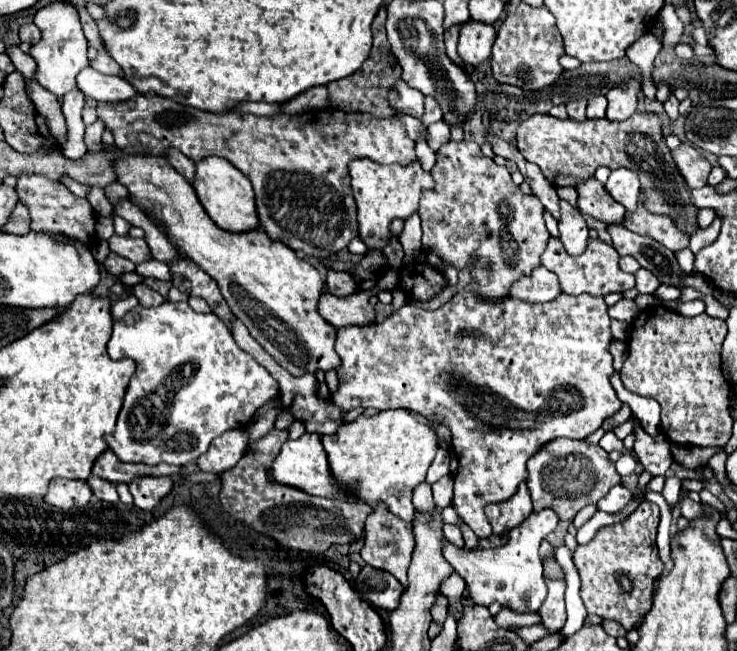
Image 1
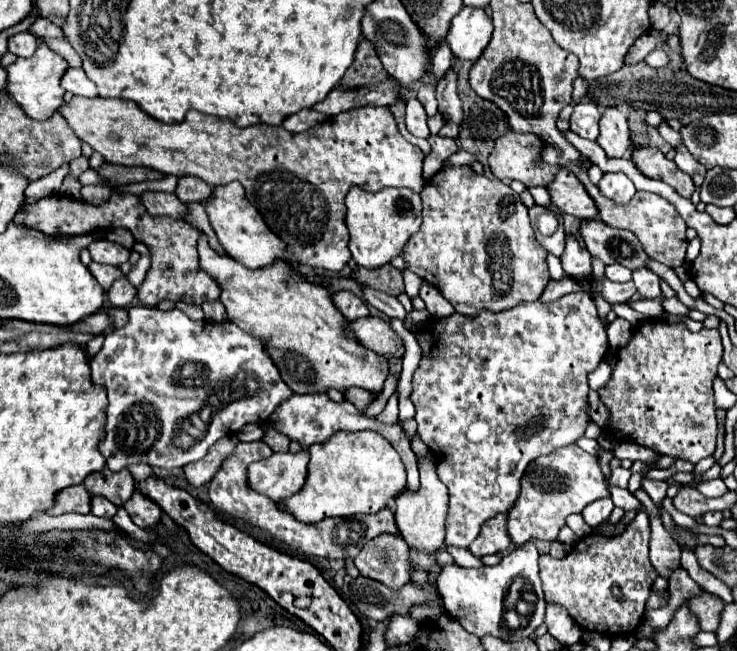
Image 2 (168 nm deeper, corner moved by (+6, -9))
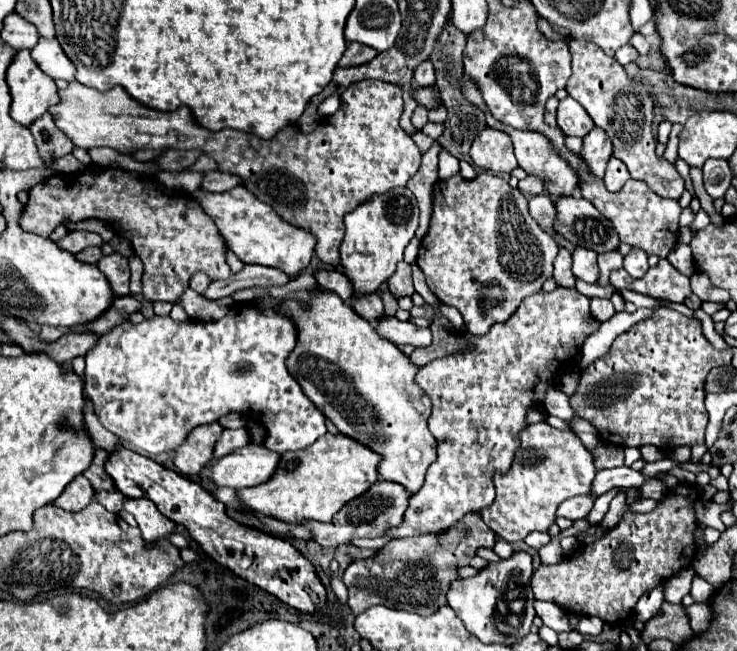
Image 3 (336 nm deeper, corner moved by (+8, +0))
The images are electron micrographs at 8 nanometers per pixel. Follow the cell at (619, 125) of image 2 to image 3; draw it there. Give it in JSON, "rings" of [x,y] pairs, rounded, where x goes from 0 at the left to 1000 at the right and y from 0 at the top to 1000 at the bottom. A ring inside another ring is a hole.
{"rings":[[[806,195],[795,210],[792,210],[792,226],[784,235],[784,241],[795,250],[798,263],[809,272],[817,275],[820,272],[820,260],[825,244],[830,241],[830,223],[828,214],[822,210],[822,204],[817,204],[817,198]]]}

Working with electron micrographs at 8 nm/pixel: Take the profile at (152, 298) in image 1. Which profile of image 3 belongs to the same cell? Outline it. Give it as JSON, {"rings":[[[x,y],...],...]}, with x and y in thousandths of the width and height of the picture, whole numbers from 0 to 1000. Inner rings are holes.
{"rings":[[[152,389],[152,392],[138,392],[130,404],[130,410],[147,425],[152,444],[157,453],[176,453],[174,444],[174,432],[176,432],[176,410],[174,410],[174,398],[166,395],[163,389]]]}

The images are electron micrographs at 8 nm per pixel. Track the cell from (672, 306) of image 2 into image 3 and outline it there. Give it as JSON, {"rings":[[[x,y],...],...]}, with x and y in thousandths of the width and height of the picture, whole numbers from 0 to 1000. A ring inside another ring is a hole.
{"rings":[[[858,379],[855,389],[847,395],[847,413],[858,425],[874,425],[879,413],[879,392],[868,379]]]}

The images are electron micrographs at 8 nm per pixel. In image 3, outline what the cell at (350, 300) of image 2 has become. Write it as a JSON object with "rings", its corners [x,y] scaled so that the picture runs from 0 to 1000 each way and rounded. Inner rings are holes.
{"rings":[[[505,450],[502,456],[488,456],[486,462],[480,462],[480,456],[475,459],[475,469],[478,475],[494,487],[497,493],[513,493],[513,487],[518,490],[521,487],[521,469],[518,469],[518,459],[516,453]]]}

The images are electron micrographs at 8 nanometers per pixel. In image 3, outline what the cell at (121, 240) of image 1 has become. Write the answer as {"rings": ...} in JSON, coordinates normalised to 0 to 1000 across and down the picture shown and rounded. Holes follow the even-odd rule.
{"rings":[[[92,355],[90,364],[84,364],[81,370],[76,370],[76,376],[87,386],[95,386],[95,389],[106,389],[117,379],[125,379],[125,376],[136,376],[138,367],[136,361],[130,358],[122,358],[122,355]]]}

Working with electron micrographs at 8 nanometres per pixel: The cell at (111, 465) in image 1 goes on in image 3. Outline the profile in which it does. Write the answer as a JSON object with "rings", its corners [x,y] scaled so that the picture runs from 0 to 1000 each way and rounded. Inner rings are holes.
{"rings":[[[130,687],[128,690],[128,705],[122,711],[122,717],[117,720],[114,733],[125,742],[128,754],[152,754],[155,751],[155,742],[149,739],[149,733],[144,733],[144,724],[141,724],[141,708],[144,708],[144,693]]]}

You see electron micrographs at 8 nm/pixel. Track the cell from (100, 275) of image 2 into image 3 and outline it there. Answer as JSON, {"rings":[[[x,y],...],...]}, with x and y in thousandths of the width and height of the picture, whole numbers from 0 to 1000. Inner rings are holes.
{"rings":[[[119,379],[119,382],[109,386],[109,389],[103,389],[100,395],[106,401],[111,401],[111,404],[130,404],[133,395],[138,395],[138,386],[136,386],[136,379]]]}

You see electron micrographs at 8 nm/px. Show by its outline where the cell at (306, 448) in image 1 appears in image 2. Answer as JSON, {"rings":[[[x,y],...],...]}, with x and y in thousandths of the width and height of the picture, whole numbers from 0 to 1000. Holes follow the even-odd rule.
{"rings":[[[407,691],[402,697],[369,697],[364,707],[345,710],[336,716],[339,747],[372,771],[383,771],[404,759],[415,743],[418,707],[418,691]]]}

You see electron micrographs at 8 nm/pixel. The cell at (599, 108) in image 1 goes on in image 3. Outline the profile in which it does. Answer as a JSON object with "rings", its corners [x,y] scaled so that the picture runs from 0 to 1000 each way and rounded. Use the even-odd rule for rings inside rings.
{"rings":[[[768,149],[760,155],[754,171],[754,186],[768,207],[779,207],[779,210],[792,210],[806,195],[806,186],[801,186],[801,177],[776,149]]]}

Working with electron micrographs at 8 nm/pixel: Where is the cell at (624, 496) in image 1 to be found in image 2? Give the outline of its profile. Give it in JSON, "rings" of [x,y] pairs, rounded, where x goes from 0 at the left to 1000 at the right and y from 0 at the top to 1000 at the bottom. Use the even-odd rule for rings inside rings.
{"rings":[[[820,765],[820,768],[809,768],[809,771],[798,774],[798,777],[790,783],[790,793],[792,793],[792,799],[795,799],[798,808],[809,811],[809,808],[814,808],[817,802],[822,802],[822,799],[828,796],[830,783],[833,783],[830,768],[828,768],[828,765]]]}

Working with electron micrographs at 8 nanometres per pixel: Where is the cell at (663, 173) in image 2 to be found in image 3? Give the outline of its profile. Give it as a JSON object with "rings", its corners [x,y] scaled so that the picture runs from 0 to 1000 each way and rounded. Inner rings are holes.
{"rings":[[[771,60],[771,72],[776,84],[776,115],[771,121],[768,140],[798,171],[809,195],[822,201],[833,226],[830,238],[852,257],[858,275],[874,278],[890,300],[901,306],[923,306],[928,296],[928,275],[915,253],[893,244],[887,235],[890,217],[882,198],[887,180],[887,152],[882,140],[871,127],[855,121],[847,103],[833,88],[825,88],[811,69]]]}

